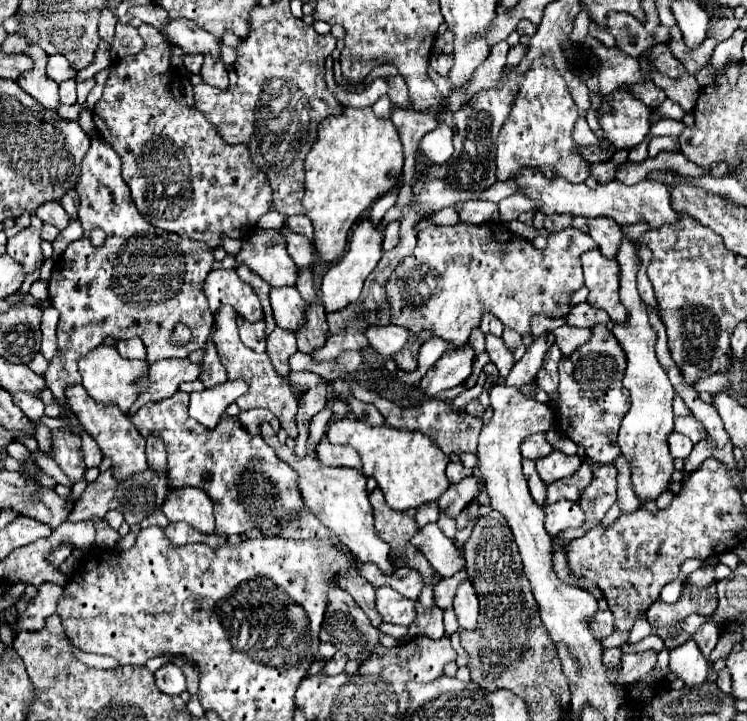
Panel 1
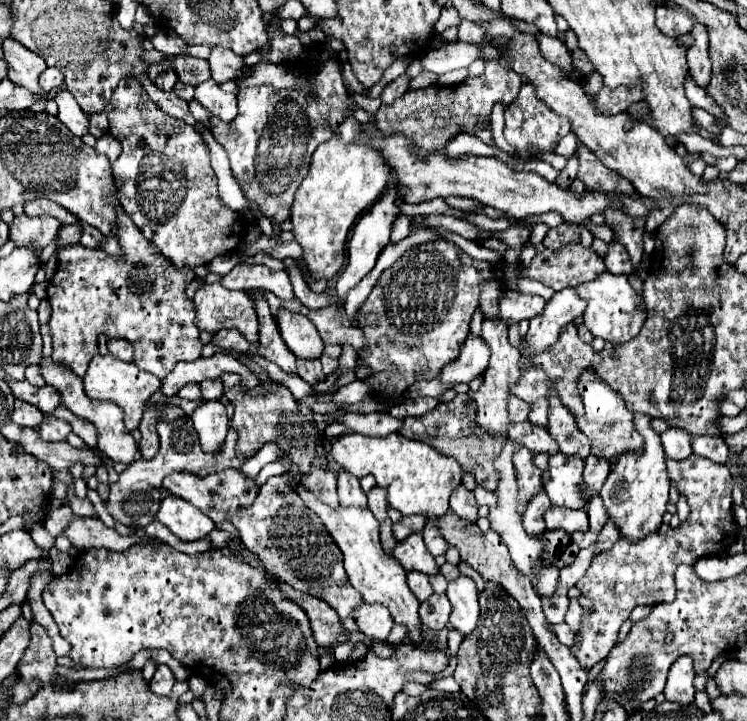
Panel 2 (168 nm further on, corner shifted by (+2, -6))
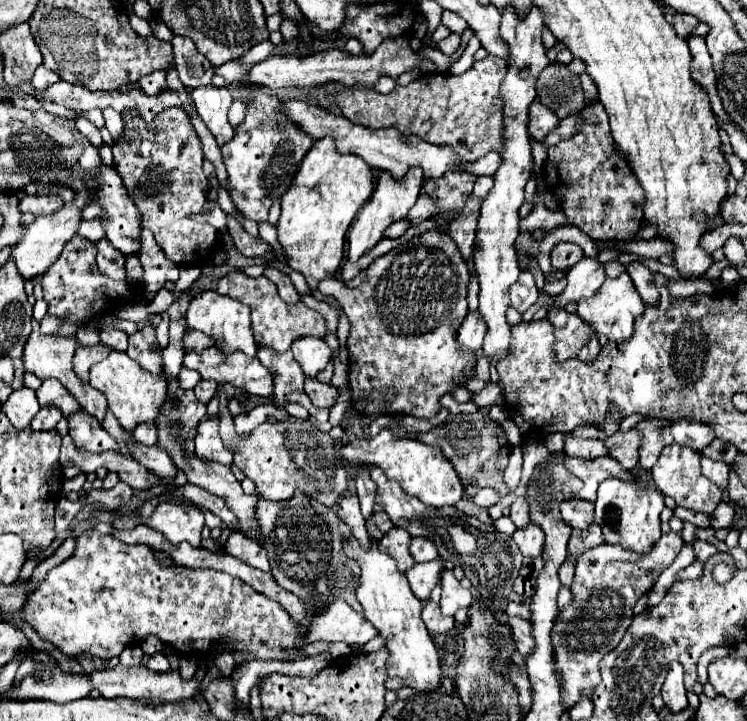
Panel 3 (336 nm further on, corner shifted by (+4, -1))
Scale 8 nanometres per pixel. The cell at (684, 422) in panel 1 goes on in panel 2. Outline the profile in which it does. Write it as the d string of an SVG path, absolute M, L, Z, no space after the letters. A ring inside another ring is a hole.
M693 436L693 452L717 464L727 464L729 450L721 436Z

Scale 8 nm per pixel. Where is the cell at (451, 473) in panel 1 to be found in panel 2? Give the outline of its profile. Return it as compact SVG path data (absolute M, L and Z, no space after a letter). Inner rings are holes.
M461 484L453 496L451 496L451 510L459 516L459 518L465 518L469 522L477 522L479 514L477 514L477 502L475 502L475 496Z

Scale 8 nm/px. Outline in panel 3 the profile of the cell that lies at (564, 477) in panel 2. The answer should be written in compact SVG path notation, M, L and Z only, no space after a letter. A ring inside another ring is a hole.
M565 457L565 469L583 481L581 491L575 495L585 501L595 501L597 487L607 477L633 477L629 471L621 469L617 461L611 457L597 457L597 459L583 459L583 457Z

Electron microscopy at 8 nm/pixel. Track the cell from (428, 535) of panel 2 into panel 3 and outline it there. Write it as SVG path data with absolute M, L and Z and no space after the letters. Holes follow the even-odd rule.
M415 537L411 545L415 561L433 561L439 557L435 543L429 537Z

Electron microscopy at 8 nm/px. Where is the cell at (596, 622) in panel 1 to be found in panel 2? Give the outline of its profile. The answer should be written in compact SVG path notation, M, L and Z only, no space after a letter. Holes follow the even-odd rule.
M571 598L571 602L569 602L569 610L565 614L565 622L571 626L573 632L579 630L579 624L581 624L581 606L579 606L579 602L575 598Z

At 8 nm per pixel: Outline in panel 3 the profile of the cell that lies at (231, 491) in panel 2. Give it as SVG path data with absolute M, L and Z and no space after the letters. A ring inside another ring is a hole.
M133 441L131 449L133 449L135 457L139 459L139 463L159 478L176 477L177 468L171 457L163 449L159 449L157 445L145 447L145 445L137 445L137 441Z

